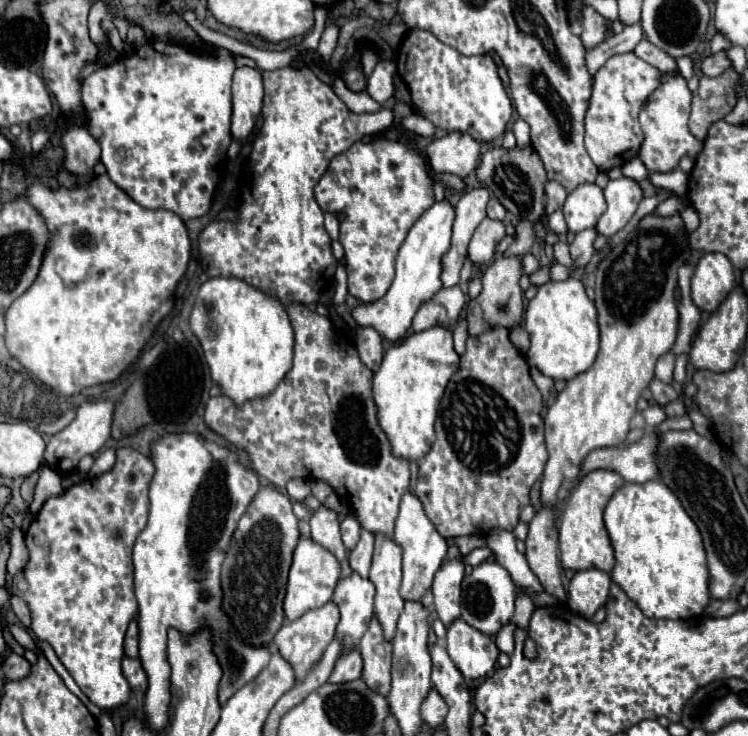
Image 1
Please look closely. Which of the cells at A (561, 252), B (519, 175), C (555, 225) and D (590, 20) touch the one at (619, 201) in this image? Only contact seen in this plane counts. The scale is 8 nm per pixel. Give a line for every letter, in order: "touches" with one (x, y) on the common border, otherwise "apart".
A: apart
B: apart
C: apart
D: apart

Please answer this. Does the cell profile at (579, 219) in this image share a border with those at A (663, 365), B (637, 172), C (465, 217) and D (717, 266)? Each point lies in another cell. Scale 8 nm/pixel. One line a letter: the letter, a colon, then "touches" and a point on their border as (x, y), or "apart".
A: apart
B: apart
C: apart
D: apart

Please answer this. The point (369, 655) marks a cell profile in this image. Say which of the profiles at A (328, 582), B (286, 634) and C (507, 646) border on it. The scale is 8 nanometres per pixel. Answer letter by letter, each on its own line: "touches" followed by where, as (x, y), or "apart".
A: apart
B: apart
C: apart

